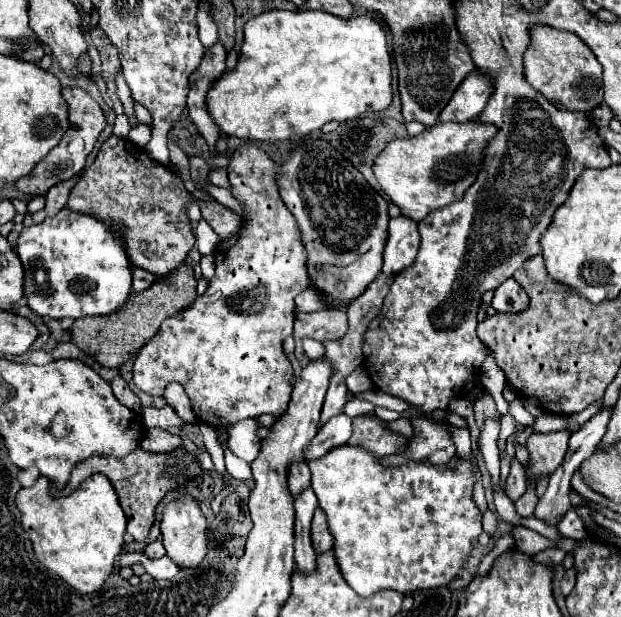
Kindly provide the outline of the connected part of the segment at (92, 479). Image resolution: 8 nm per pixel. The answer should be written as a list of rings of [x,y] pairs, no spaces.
[[[104,474],[88,476],[72,494],[62,498],[54,498],[48,490],[48,478],[40,476],[34,486],[18,490],[16,506],[20,508],[22,528],[30,534],[40,564],[56,572],[80,594],[92,594],[106,582],[114,560],[122,554],[126,516]]]

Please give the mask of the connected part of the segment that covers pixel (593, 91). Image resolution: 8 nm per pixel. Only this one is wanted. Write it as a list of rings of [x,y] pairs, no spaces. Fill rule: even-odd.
[[[536,24],[530,32],[532,42],[524,54],[524,74],[528,84],[560,110],[594,110],[602,102],[602,68],[594,52],[578,36],[566,30]]]

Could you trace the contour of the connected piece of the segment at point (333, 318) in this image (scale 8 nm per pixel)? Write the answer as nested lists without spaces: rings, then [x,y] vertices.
[[[320,310],[314,314],[296,314],[294,338],[314,338],[318,342],[338,340],[346,334],[348,322],[346,312],[340,310]]]

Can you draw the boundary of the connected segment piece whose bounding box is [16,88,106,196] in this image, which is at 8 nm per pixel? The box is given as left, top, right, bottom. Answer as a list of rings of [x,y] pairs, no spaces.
[[[62,88],[62,98],[68,102],[70,128],[62,136],[60,144],[54,146],[50,150],[50,154],[44,160],[40,160],[40,164],[36,164],[28,176],[22,176],[20,180],[16,180],[16,188],[22,194],[28,194],[28,196],[46,194],[54,184],[76,176],[86,166],[86,158],[94,150],[94,144],[96,144],[100,132],[104,130],[104,124],[106,124],[104,114],[102,114],[98,102],[88,92],[84,92],[82,88]]]

